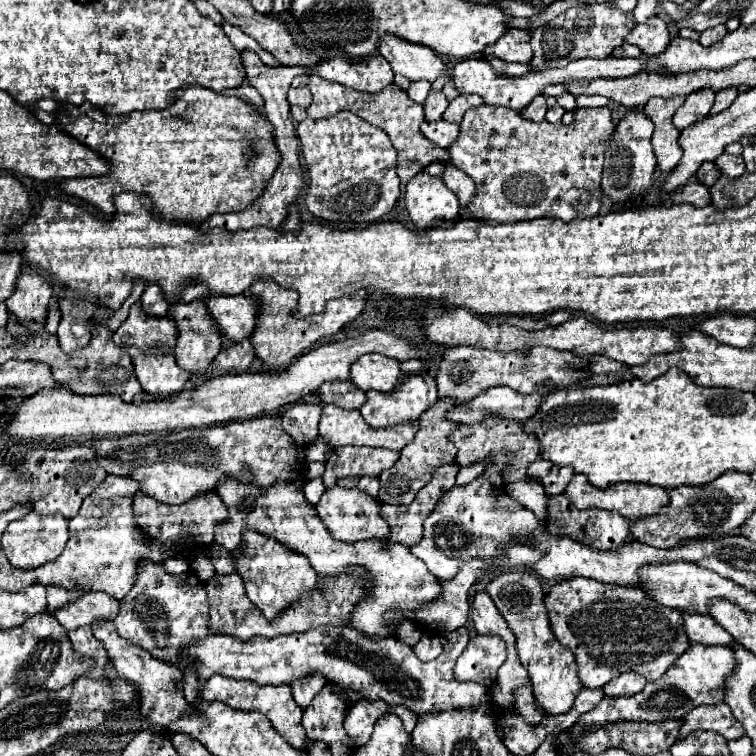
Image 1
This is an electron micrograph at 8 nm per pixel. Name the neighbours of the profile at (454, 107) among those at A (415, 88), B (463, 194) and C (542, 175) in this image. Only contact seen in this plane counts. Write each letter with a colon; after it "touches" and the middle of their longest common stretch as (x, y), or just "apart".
A: apart
B: apart
C: touches (470, 109)

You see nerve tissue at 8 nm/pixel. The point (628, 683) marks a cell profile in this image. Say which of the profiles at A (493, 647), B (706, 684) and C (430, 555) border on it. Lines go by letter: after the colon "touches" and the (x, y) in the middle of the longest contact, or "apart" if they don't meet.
A: apart
B: touches (628, 695)
C: apart

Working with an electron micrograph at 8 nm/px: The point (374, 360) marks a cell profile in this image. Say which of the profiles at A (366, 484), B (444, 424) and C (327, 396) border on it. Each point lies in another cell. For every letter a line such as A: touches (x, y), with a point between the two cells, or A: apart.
A: apart
B: apart
C: touches (357, 386)

